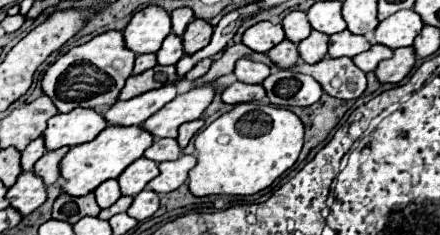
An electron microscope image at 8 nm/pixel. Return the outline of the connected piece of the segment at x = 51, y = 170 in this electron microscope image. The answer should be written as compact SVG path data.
M56 149L54 153L46 153L36 165L34 165L34 173L44 181L46 187L50 187L52 183L58 181L58 163L60 159L68 153L68 149Z

